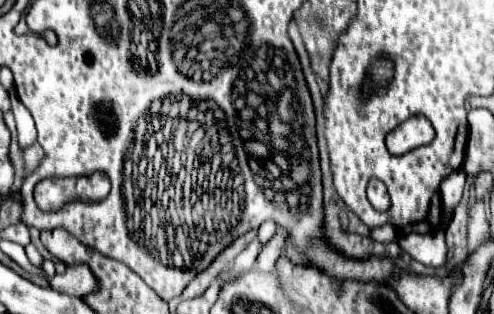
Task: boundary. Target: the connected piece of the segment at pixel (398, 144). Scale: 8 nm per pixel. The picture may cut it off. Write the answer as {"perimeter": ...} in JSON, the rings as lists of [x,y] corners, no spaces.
{"perimeter":[[[416,115],[411,116],[404,123],[391,131],[386,136],[385,143],[387,147],[392,147],[392,154],[404,154],[404,152],[414,150],[414,148],[418,148],[418,146],[422,146],[422,144],[430,144],[434,138],[436,138],[436,132],[434,132],[432,122],[430,122],[426,116]]]}

